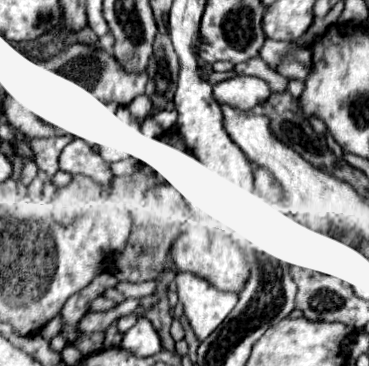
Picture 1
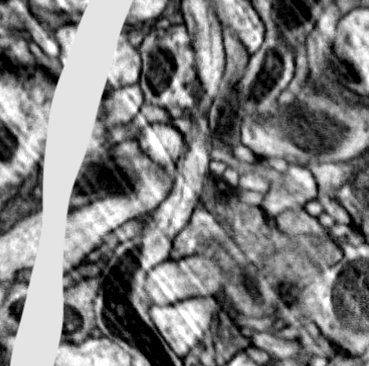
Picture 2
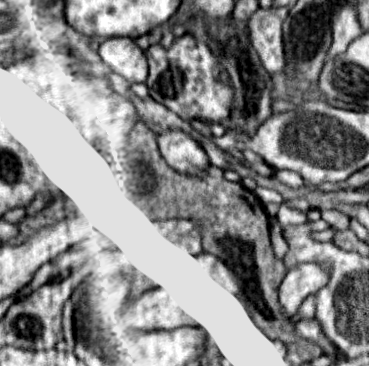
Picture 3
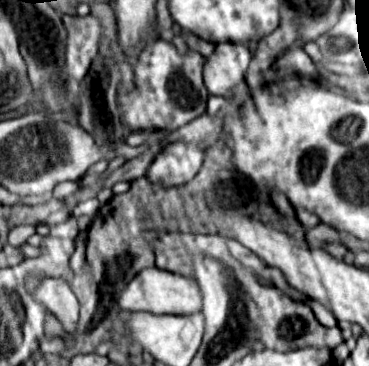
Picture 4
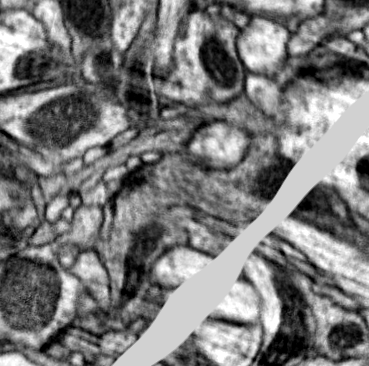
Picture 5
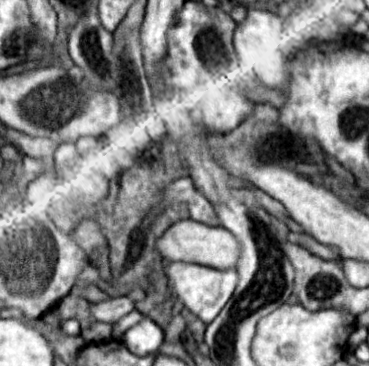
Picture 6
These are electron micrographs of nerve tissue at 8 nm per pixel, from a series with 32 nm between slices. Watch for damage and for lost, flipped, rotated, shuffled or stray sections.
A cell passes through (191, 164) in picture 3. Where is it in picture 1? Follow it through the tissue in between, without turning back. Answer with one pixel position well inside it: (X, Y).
(241, 93)

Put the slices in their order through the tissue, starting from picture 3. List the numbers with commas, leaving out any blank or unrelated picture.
3, 4, 5, 6, 2, 1

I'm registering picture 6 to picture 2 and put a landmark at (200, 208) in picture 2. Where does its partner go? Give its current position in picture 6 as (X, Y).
(181, 175)

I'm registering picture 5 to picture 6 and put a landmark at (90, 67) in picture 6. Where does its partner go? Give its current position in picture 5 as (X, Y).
(101, 84)

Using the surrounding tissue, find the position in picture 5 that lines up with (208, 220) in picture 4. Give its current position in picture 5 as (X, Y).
(250, 208)

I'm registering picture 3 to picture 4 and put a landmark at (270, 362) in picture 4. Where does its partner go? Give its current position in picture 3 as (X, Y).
(48, 361)

